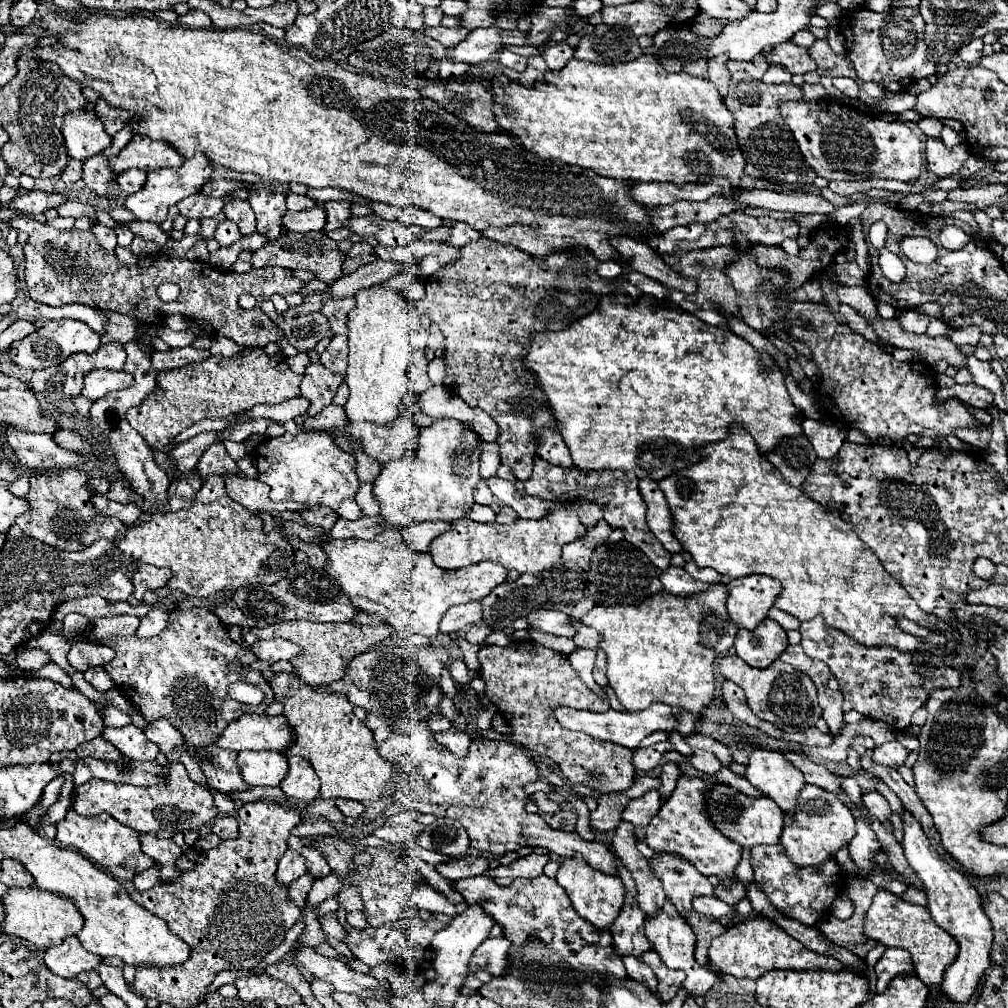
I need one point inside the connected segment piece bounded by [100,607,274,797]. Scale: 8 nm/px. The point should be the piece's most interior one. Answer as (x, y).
(182, 675)

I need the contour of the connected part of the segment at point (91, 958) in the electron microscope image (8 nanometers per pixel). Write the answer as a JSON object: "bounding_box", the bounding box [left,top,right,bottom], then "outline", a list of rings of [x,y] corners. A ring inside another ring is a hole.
{"bounding_box":[44,935,102,979],"outline":[[[72,935],[72,937],[66,937],[62,945],[46,949],[44,963],[52,973],[64,979],[74,979],[78,973],[98,969],[98,965],[102,963],[102,957],[86,951]]]}

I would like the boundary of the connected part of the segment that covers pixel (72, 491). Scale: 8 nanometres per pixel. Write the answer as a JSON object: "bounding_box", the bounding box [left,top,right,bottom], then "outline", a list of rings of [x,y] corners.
{"bounding_box":[16,467,126,551],"outline":[[[66,467],[58,471],[44,471],[34,473],[30,477],[30,493],[28,503],[30,511],[20,515],[16,519],[16,525],[30,537],[38,537],[40,541],[66,551],[78,551],[78,543],[84,543],[86,547],[94,543],[96,539],[110,539],[112,543],[120,541],[126,533],[126,525],[112,517],[100,517],[96,515],[90,499],[92,491],[86,485],[86,471],[78,467]]]}

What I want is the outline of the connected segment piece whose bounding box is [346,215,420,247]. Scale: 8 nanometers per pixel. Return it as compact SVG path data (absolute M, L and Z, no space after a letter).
M378 215L370 217L354 217L346 223L354 233L362 235L364 239L370 239L374 243L380 243L384 247L398 247L398 245L408 245L412 239L418 239L420 233L412 233L408 227L394 223L394 221L384 221Z

